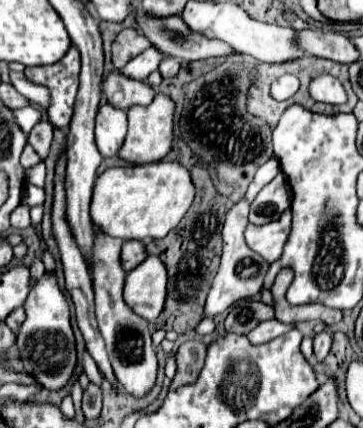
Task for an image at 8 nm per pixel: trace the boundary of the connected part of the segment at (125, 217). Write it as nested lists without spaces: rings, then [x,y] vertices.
[[[157,161],[147,165],[127,165],[105,169],[97,181],[91,199],[91,221],[109,237],[123,241],[137,239],[147,245],[151,239],[163,239],[173,231],[195,197],[189,171],[177,161]]]

